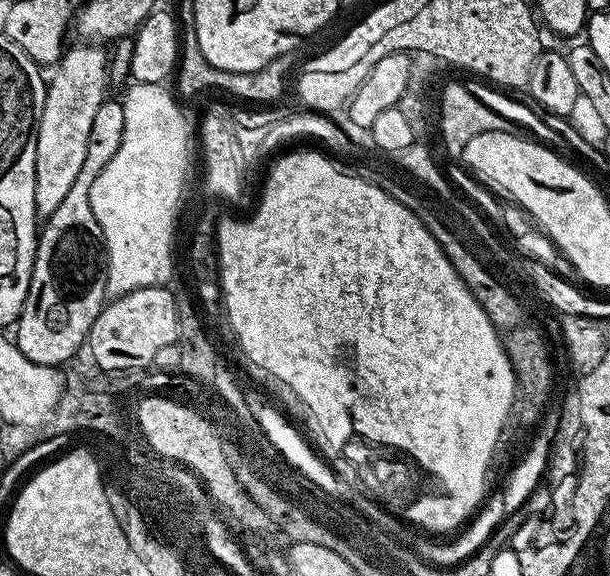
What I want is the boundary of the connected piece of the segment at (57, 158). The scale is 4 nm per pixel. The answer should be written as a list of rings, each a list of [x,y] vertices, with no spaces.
[[[79,43],[79,46],[73,49],[68,48],[54,68],[53,77],[48,80],[45,107],[42,108],[38,125],[37,164],[34,168],[34,205],[35,212],[40,218],[46,219],[57,211],[57,207],[61,205],[66,193],[73,187],[78,172],[81,171],[94,116],[107,97],[105,79],[107,80],[109,73],[109,57],[102,49],[104,49],[102,46],[95,43]]]

